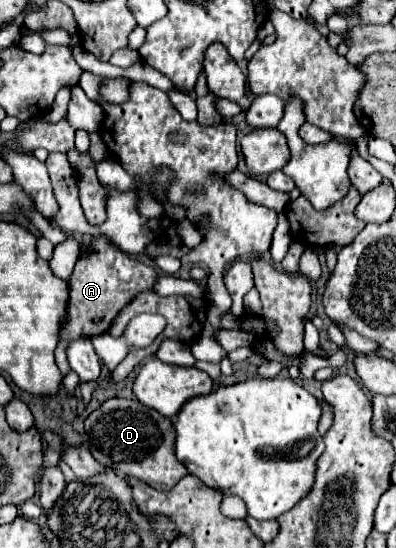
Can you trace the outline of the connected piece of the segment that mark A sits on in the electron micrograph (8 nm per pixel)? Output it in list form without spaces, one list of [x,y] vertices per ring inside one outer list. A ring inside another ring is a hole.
[[[95,236],[91,246],[93,246],[93,252],[77,260],[73,276],[69,278],[67,314],[71,316],[71,322],[61,330],[61,342],[55,350],[55,364],[63,376],[67,376],[69,372],[65,344],[77,336],[97,336],[107,332],[113,318],[121,312],[121,308],[125,308],[125,304],[129,304],[139,292],[153,290],[153,284],[157,280],[155,268],[149,268],[129,258],[109,238]]]

